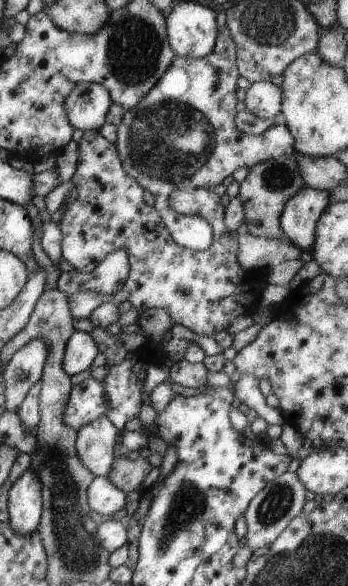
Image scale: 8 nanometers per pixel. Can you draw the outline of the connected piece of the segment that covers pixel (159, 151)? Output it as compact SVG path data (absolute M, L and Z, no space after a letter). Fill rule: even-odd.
M226 27L220 28L215 46L207 56L195 60L175 56L153 88L147 94L143 94L137 106L125 111L117 126L117 140L114 146L117 148L119 160L122 161L123 171L131 176L143 191L147 190L155 197L154 208L162 224L167 228L171 240L179 247L193 251L203 251L211 244L212 229L201 216L181 215L170 209L169 194L175 188L215 186L239 167L251 167L269 158L289 157L293 154L293 138L285 126L272 125L257 136L243 134L237 130L235 94L238 89L236 86L238 70L235 58L235 44L231 36Z

